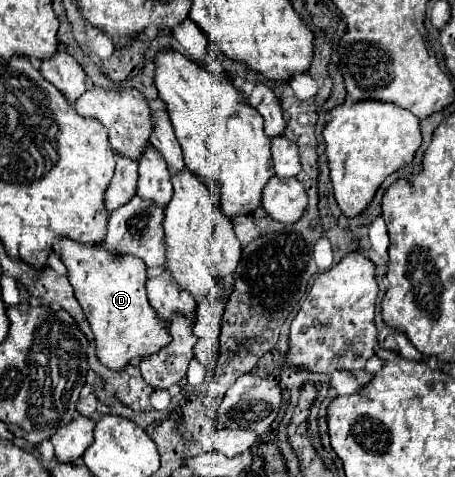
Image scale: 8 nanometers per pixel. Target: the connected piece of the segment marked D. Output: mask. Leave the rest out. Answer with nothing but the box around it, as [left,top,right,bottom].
[59,237,169,369]

